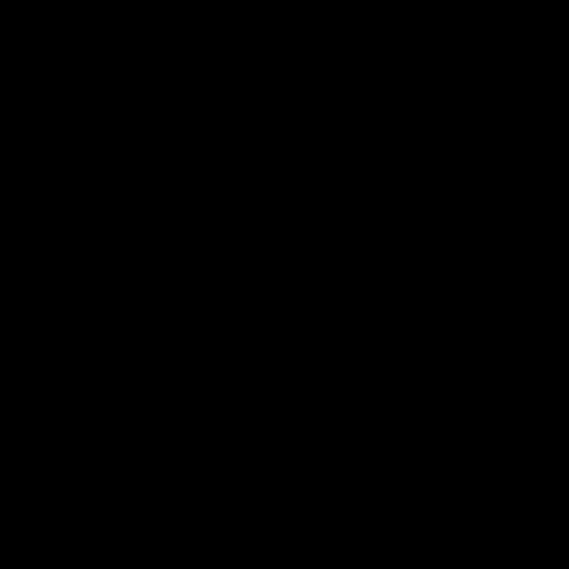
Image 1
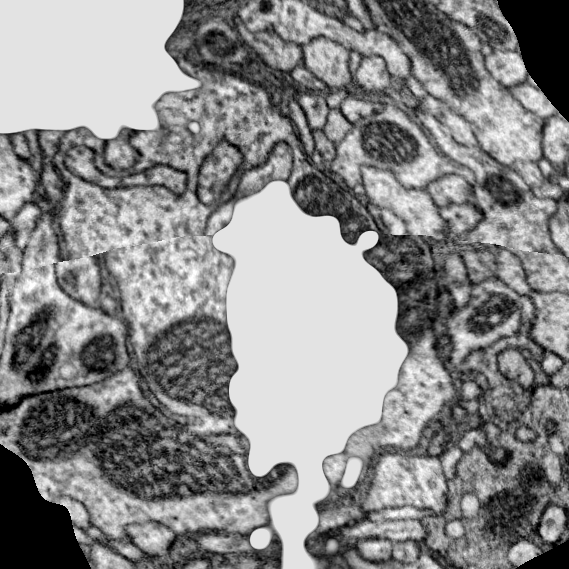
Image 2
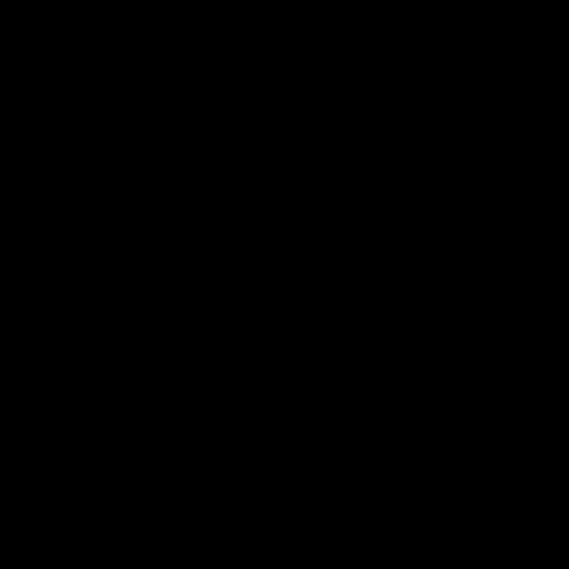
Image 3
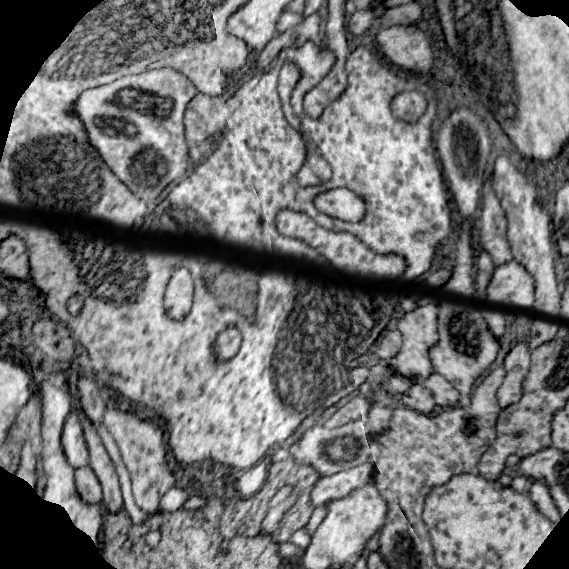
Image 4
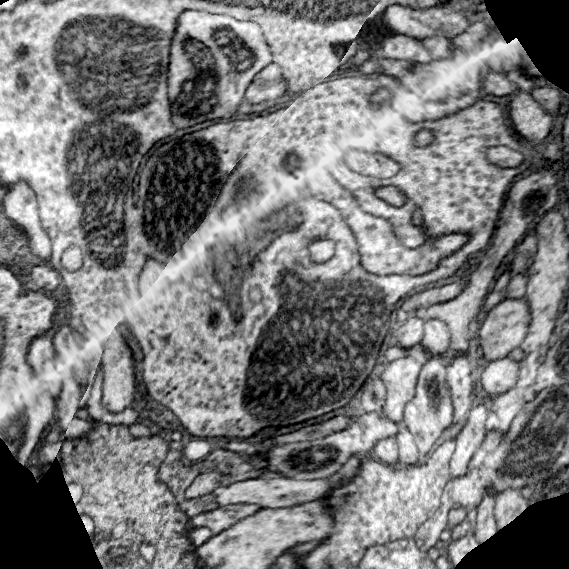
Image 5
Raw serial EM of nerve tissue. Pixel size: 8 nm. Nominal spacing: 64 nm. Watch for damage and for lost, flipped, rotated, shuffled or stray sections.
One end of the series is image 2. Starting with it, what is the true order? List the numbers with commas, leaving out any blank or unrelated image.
2, 4, 5

